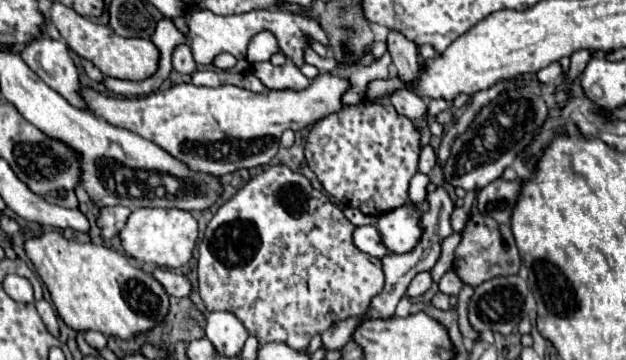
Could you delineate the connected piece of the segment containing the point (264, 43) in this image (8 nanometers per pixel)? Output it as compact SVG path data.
M260 31L248 45L248 61L258 63L258 61L268 61L274 53L278 53L276 39L268 31Z

